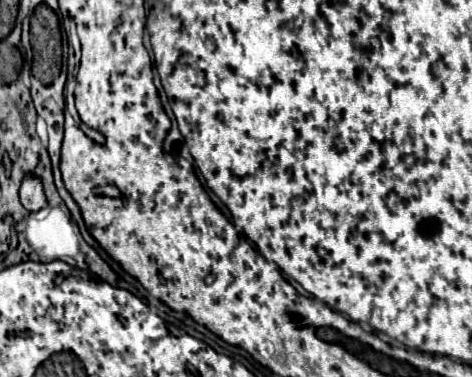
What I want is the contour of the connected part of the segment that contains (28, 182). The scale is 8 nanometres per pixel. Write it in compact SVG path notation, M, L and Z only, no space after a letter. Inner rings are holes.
M25 176L23 184L21 184L21 204L35 212L35 210L41 210L47 206L47 200L45 200L45 192L43 192L43 186L41 186L41 180L39 178L33 178L33 176Z

